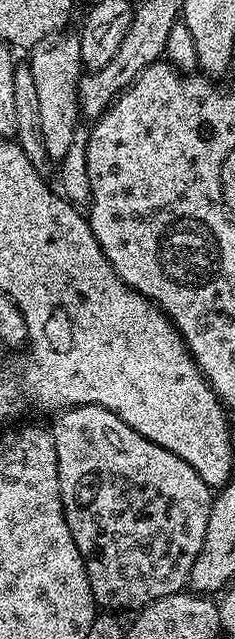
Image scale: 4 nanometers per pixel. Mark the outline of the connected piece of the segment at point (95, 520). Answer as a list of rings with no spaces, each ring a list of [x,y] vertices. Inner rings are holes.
[[[70,406],[67,410],[62,410],[56,415],[57,418],[51,425],[53,443],[55,444],[55,456],[59,464],[59,492],[61,493],[61,503],[63,512],[67,520],[67,528],[71,528],[71,536],[75,540],[75,548],[79,548],[79,556],[83,556],[85,571],[91,584],[93,601],[98,607],[109,612],[122,612],[121,610],[140,611],[149,605],[150,602],[159,600],[163,596],[180,594],[186,589],[189,573],[203,548],[203,536],[207,536],[207,520],[211,516],[211,508],[215,497],[214,491],[187,464],[187,460],[179,460],[175,452],[167,452],[167,448],[159,448],[147,436],[139,436],[135,428],[128,426],[115,412],[111,412],[102,406]]]

